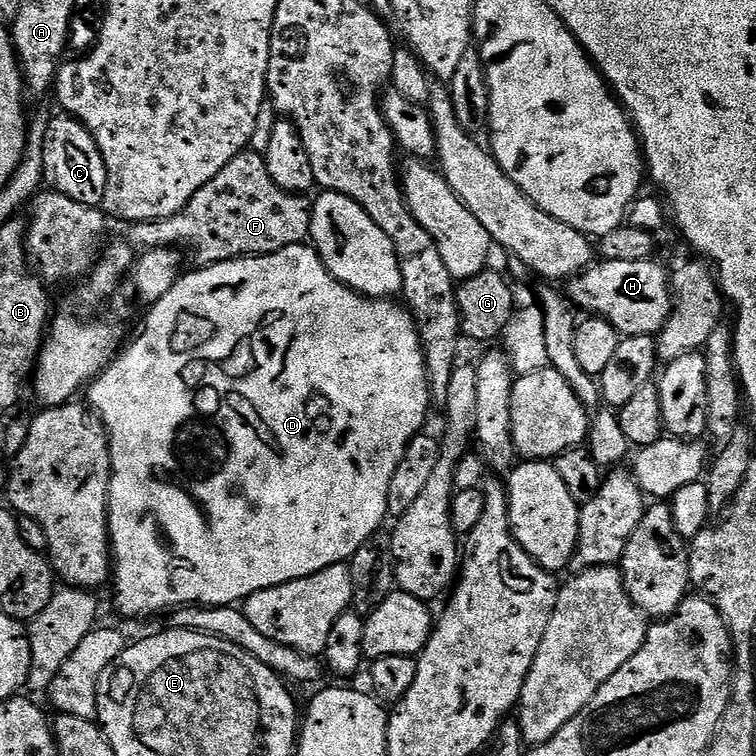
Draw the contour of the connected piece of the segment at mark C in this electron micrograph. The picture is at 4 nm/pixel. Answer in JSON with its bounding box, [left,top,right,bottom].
[44,115,108,206]

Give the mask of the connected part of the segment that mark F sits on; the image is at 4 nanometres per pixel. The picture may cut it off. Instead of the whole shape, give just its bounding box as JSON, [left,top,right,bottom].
[130,150,312,266]

